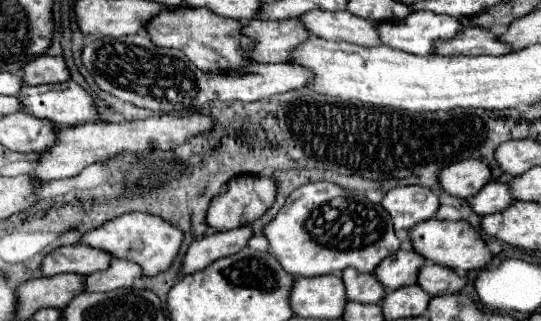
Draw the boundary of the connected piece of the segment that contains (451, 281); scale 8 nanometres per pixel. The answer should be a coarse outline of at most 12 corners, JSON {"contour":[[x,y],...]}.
{"contour":[[438,264],[420,268],[418,286],[432,298],[456,294],[464,276]]}

